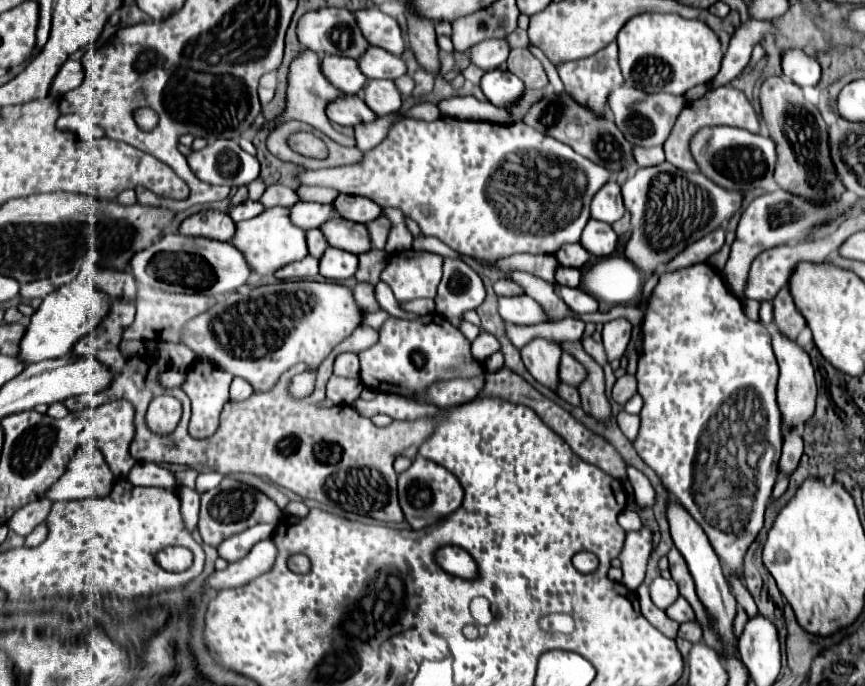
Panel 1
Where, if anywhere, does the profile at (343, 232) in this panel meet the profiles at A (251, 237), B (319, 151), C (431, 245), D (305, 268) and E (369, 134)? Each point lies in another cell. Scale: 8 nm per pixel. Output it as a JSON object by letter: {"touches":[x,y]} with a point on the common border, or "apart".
{"A":"apart","B":"apart","C":"apart","D":"apart","E":"apart"}

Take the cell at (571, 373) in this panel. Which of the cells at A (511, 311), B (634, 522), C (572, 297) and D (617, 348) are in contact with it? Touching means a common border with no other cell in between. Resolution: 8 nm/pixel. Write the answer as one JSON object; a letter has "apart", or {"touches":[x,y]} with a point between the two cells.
{"A":"apart","B":"apart","C":"apart","D":"apart"}

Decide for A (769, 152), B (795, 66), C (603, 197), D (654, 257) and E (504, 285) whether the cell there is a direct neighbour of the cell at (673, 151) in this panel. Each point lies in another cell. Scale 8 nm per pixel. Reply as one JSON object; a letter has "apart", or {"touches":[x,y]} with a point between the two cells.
{"A":{"touches":[711,126]},"B":"apart","C":"apart","D":{"touches":[681,169]},"E":"apart"}

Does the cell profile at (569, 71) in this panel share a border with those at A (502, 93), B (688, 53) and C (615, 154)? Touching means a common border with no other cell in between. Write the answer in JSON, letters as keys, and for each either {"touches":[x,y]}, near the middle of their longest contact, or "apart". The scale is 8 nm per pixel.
{"A":"apart","B":{"touches":[618,62]},"C":{"touches":[584,104]}}

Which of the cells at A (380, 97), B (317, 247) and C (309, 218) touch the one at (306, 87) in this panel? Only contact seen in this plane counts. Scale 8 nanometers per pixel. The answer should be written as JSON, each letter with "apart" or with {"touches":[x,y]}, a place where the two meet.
{"A":"apart","B":"apart","C":"apart"}

